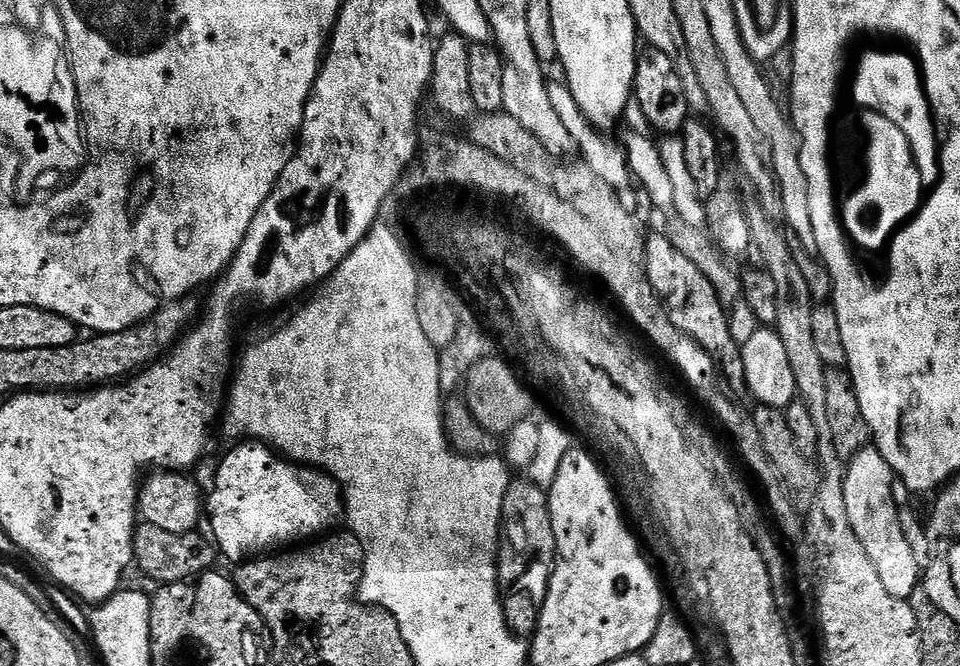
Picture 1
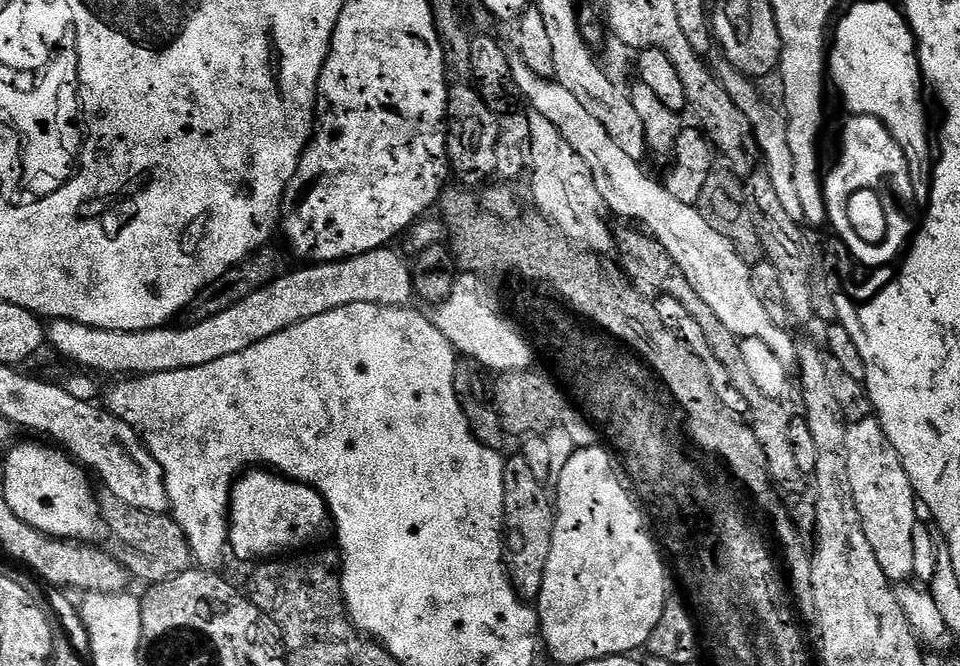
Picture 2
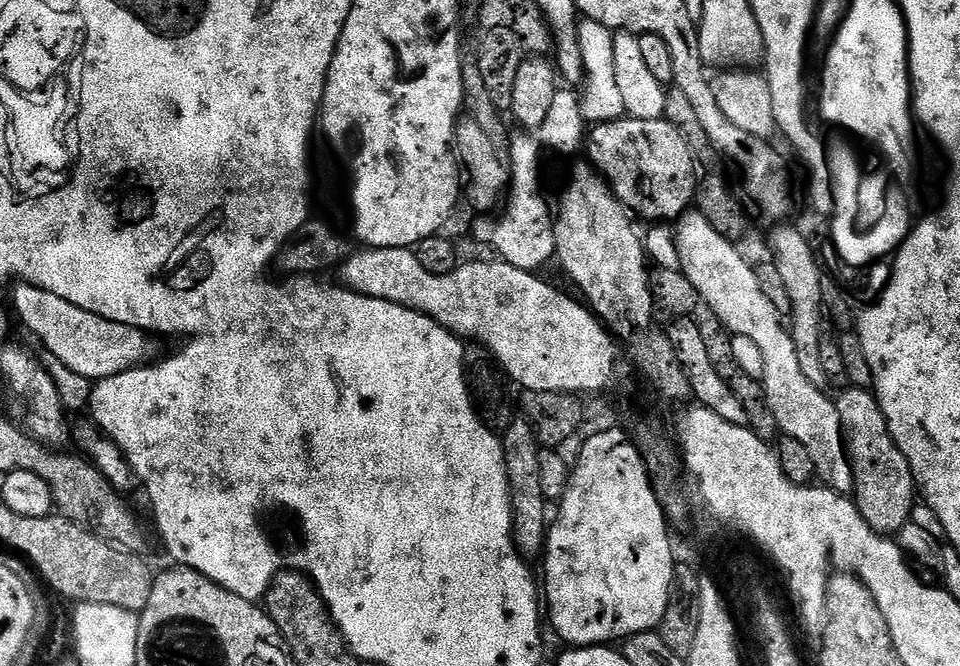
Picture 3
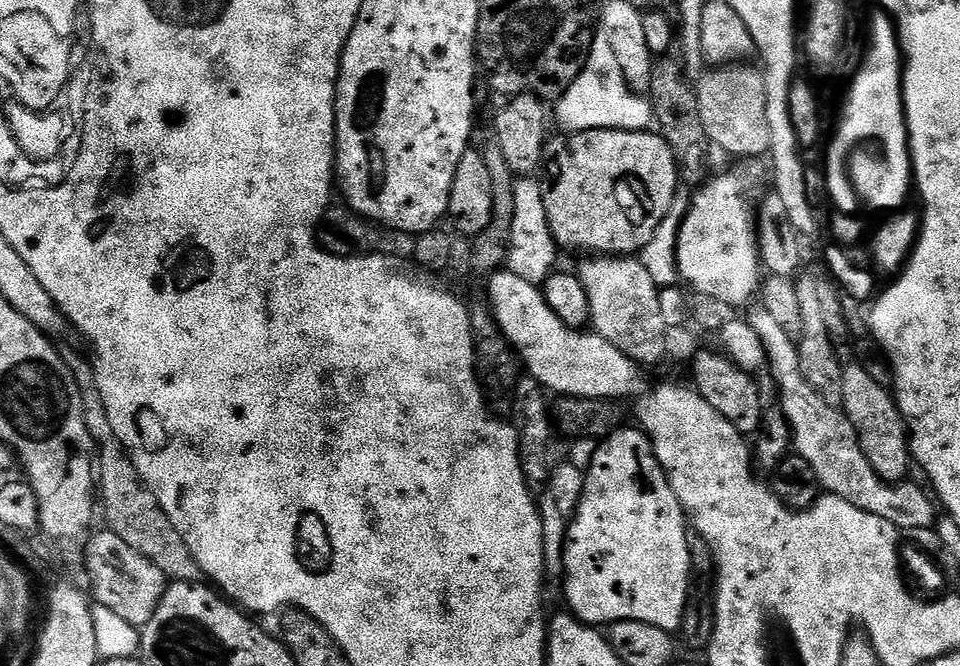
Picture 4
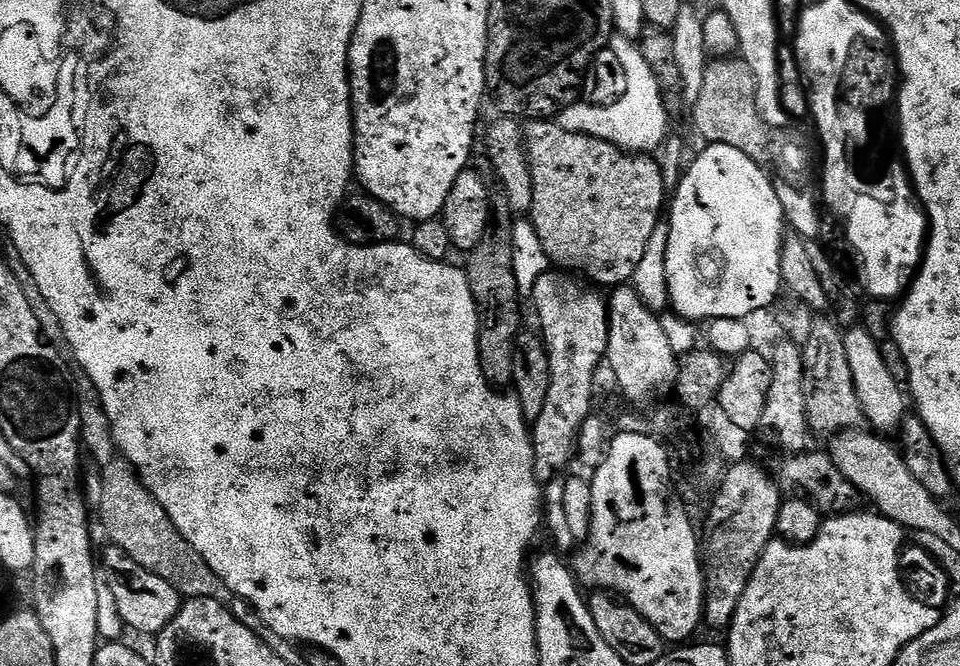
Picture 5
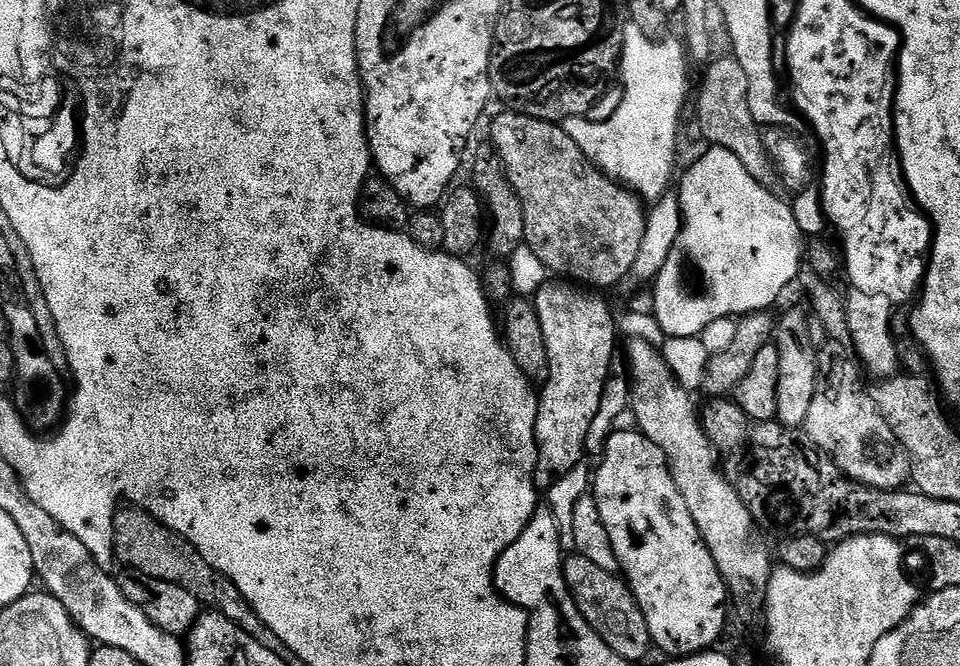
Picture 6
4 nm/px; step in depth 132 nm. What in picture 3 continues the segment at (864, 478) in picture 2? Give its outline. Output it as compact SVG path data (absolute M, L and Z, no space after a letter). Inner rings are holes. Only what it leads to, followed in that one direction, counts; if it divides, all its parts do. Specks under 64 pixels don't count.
M845 387L840 400L835 401L840 415L840 428L844 432L844 442L848 461L852 463L852 483L854 503L862 518L875 532L896 534L912 519L912 506L917 503L918 489L912 477L910 466L898 450L888 429L875 395L866 388Z

